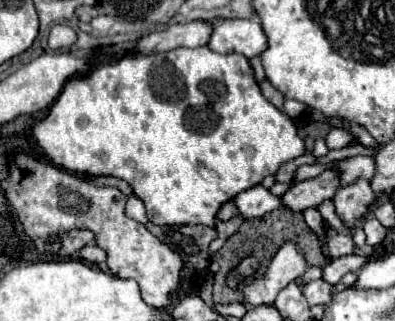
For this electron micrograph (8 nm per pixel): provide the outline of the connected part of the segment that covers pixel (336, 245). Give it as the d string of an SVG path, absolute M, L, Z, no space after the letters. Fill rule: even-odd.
M329 224L323 226L323 238L329 244L329 258L341 258L353 252L353 238L349 234L341 236L341 232L333 232L333 228L329 228Z

